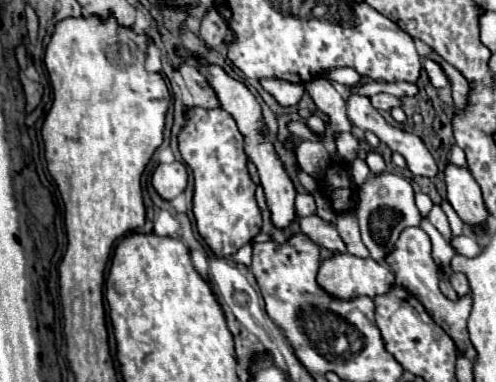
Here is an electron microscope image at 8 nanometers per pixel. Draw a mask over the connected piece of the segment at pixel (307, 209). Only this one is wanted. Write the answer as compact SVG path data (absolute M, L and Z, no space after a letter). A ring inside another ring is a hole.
M299 193L297 199L295 199L295 211L297 211L297 217L315 215L315 201L313 201L313 195L309 195L309 193Z

